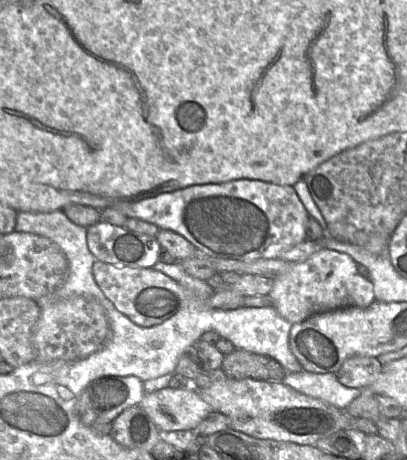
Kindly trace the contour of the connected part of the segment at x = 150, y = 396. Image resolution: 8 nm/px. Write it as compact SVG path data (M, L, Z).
M170 387L145 393L139 406L164 432L193 430L213 411L196 390Z

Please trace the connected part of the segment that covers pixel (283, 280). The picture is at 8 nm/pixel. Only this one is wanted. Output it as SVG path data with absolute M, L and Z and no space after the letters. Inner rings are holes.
M324 247L307 259L291 264L286 273L273 280L269 293L273 307L292 325L321 312L364 308L376 301L373 283L359 274L357 263L346 253Z

